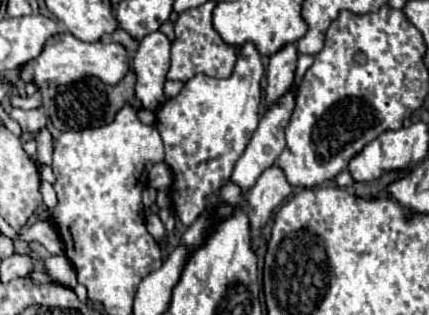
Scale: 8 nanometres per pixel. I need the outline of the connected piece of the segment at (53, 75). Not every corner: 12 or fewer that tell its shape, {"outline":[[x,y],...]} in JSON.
{"outline":[[52,36],[34,62],[42,88],[98,76],[118,84],[130,68],[120,44]]}

